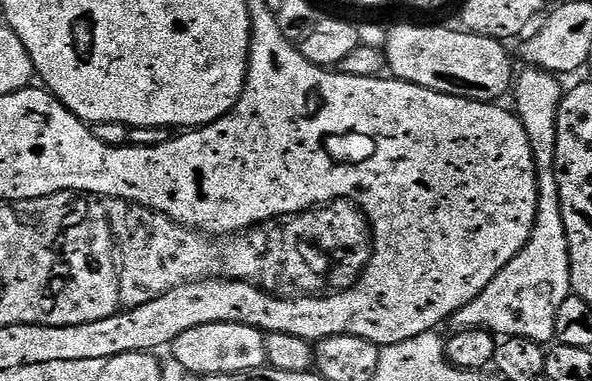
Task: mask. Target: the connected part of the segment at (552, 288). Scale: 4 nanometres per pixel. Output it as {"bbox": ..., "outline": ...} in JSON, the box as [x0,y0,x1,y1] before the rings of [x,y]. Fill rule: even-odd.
{"bbox":[440,67,572,345],"outline":[[[531,67],[525,70],[518,79],[514,104],[523,116],[533,142],[535,168],[540,183],[539,220],[530,240],[530,255],[528,251],[522,250],[488,283],[484,291],[449,313],[440,326],[440,333],[443,333],[441,336],[446,339],[483,328],[495,339],[525,337],[540,345],[546,345],[554,333],[557,334],[557,317],[572,292],[572,249],[562,207],[561,189],[555,177],[555,149],[558,142],[556,111],[559,109],[564,87],[559,83],[561,80],[549,71]],[[528,263],[534,263],[534,295],[522,297],[522,265]]]}

